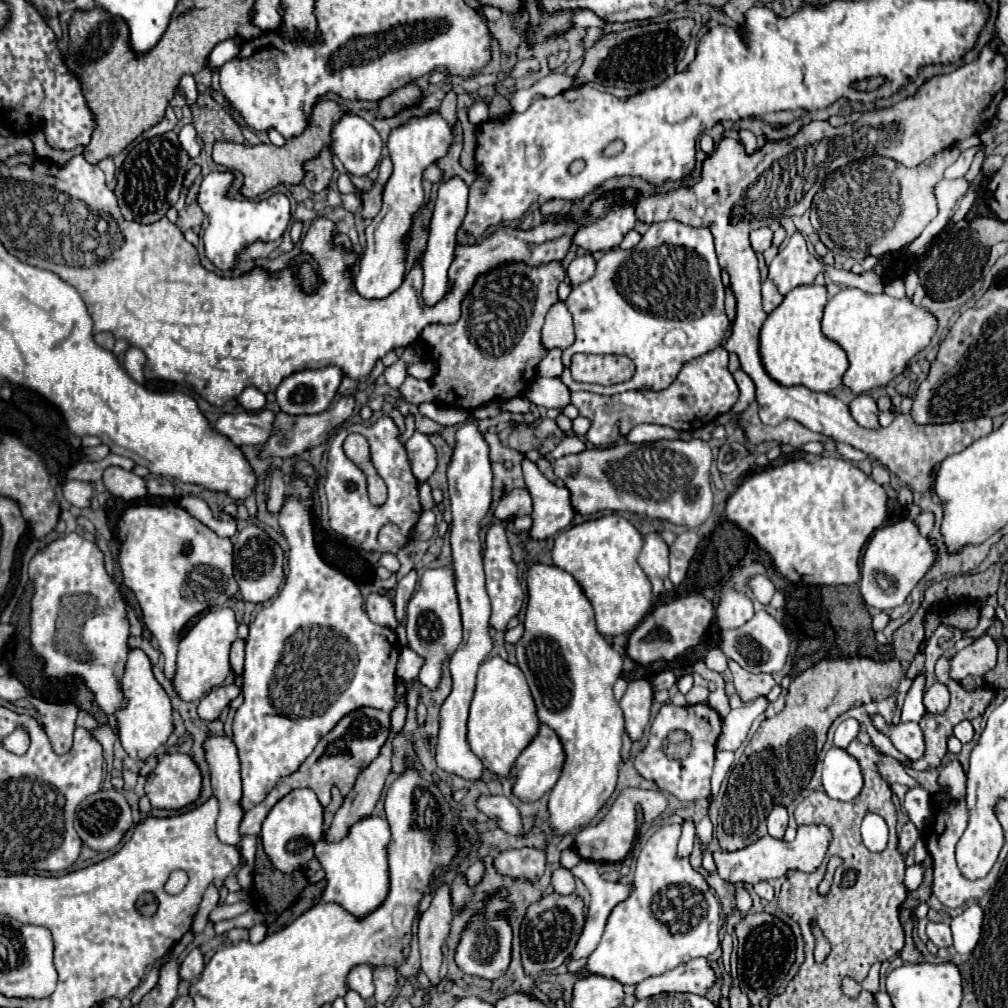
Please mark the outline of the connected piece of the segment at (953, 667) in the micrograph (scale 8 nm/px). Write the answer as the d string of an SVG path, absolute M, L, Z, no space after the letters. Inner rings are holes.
M986 634L974 644L962 648L950 664L950 676L954 680L964 680L966 676L984 676L996 666L996 642Z

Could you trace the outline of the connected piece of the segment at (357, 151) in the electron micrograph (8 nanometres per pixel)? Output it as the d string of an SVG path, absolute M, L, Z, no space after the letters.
M356 114L342 116L332 130L332 152L352 176L370 174L380 162L382 142L370 122Z

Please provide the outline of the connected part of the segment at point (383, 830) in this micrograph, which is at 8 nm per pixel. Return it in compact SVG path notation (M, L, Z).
M368 816L354 822L348 828L348 834L338 842L330 842L328 832L324 830L314 846L314 858L320 862L326 874L322 902L338 902L356 916L364 916L372 908L376 908L376 904L382 904L384 896L388 894L388 840L390 828L386 818L380 816Z

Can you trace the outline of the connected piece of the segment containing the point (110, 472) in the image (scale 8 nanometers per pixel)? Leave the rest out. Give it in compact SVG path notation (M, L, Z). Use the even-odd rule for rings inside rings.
M108 466L102 476L104 486L114 494L124 500L134 500L146 496L146 484L140 476L134 472L126 472L120 466Z

